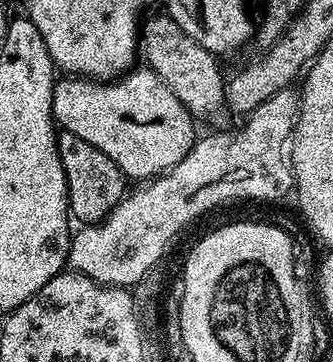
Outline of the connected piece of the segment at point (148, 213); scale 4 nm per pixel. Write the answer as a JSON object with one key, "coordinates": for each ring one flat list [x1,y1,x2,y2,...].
{"coordinates":[[289,88,276,92,252,113,245,115,239,130,206,134,171,170,147,181,139,190,131,189,112,208,103,222,86,224,70,240,68,266,106,286,137,287,145,274,166,254,170,241,197,214,226,202,229,198,278,198,290,194,294,171,284,151,298,123,300,94]]}

